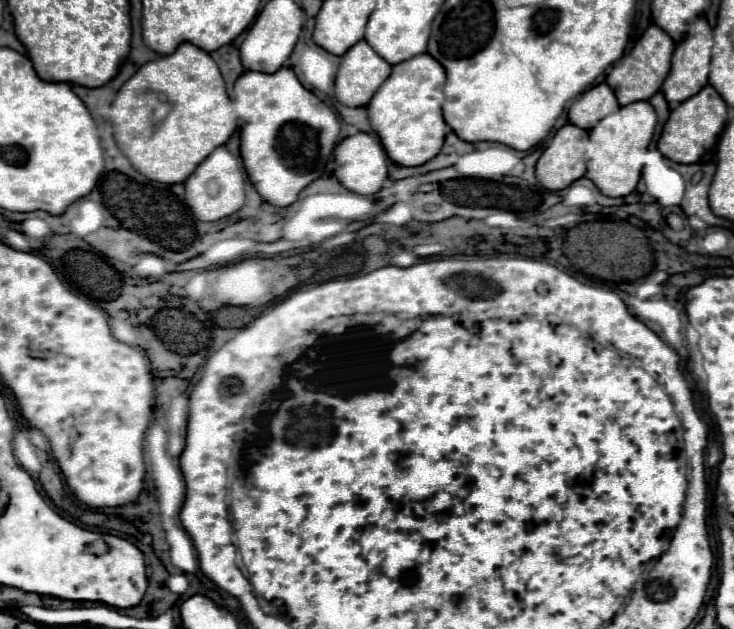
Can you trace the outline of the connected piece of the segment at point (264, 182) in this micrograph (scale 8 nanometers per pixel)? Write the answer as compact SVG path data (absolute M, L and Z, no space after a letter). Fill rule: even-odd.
M281 68L275 74L245 72L235 82L233 102L243 122L241 158L251 184L273 206L293 204L299 192L323 174L339 136L337 116L301 86L291 68Z

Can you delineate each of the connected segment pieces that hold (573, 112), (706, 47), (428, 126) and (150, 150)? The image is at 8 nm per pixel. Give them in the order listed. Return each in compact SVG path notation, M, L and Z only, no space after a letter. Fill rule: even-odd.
M599 84L583 92L569 108L569 122L591 130L601 118L605 118L611 112L619 110L619 102L613 94L613 90L607 84Z
M697 18L691 24L691 30L687 30L687 38L677 44L673 60L671 60L671 72L663 82L663 94L667 102L671 104L681 104L687 98L695 96L703 86L707 86L707 76L709 76L709 60L711 60L711 48L713 48L713 30L707 24L705 18Z
M419 54L399 66L393 66L391 78L383 82L375 98L367 104L371 128L393 162L401 166L421 166L439 154L447 130L441 114L441 104L445 102L443 84L443 66L439 66L439 62L435 62L429 54Z
M183 42L173 54L147 62L117 92L111 104L113 136L131 166L159 184L185 182L211 150L227 144L237 128L237 114L213 58Z

